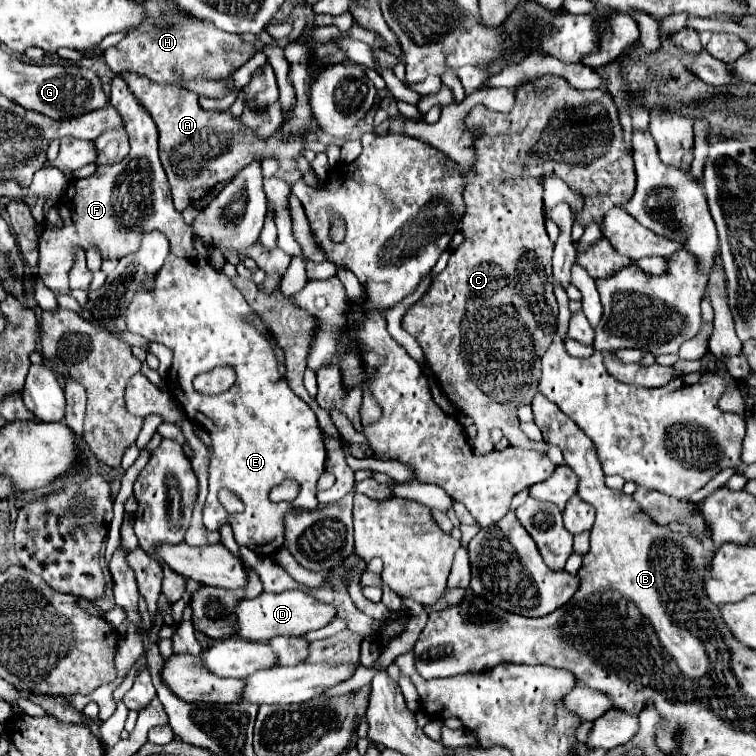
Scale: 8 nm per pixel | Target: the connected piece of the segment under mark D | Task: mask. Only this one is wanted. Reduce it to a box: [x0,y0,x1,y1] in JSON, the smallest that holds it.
[236,589,336,641]

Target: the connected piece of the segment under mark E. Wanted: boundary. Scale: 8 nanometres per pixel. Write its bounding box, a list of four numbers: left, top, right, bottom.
[126,255,326,557]

